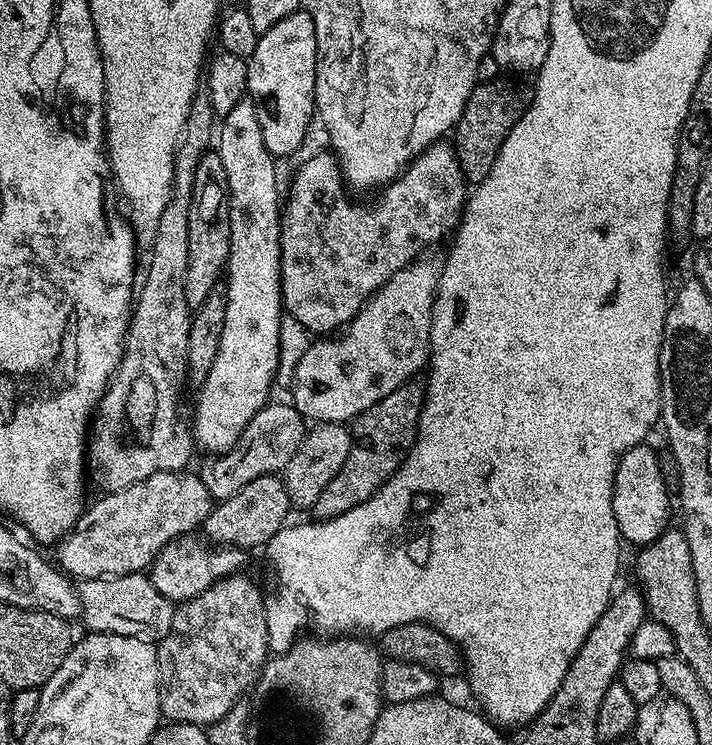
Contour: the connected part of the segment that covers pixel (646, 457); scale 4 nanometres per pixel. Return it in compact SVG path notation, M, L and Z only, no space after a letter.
M647 443L634 446L630 450L624 452L624 457L618 462L618 470L616 471L616 481L614 482L614 490L612 491L612 505L614 506L614 518L618 522L618 530L621 537L625 541L628 540L635 546L643 546L652 544L663 532L669 527L668 511L673 511L674 504L670 499L670 493L666 483L662 480L662 473L658 468L657 449L655 447L648 448Z

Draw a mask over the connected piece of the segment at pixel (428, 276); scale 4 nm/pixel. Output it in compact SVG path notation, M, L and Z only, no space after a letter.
M413 262L407 268L401 268L395 272L377 292L373 292L371 296L365 300L356 316L348 321L343 329L344 337L337 344L316 344L309 343L308 349L302 354L301 360L297 364L294 387L291 389L291 399L297 408L300 409L301 415L312 422L352 422L357 416L360 416L369 408L374 406L374 402L378 402L382 398L386 398L386 394L390 394L394 390L405 387L409 383L408 379L415 374L416 371L423 369L428 363L430 349L428 346L428 335L432 329L432 304L436 300L436 286L438 283L437 265L420 264L421 262Z

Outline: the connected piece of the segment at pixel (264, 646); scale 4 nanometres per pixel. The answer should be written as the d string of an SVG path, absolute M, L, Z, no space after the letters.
M242 575L223 576L200 593L175 605L172 629L162 640L164 652L162 648L160 662L160 706L169 721L215 726L224 719L237 700L245 695L244 691L255 680L257 683L261 679L264 665L270 659L268 612L264 609L264 596L259 586L250 577Z

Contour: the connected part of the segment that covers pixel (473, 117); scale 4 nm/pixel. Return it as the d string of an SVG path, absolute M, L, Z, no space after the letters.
M497 78L477 83L476 89L470 94L466 102L466 110L462 118L456 123L454 129L454 147L456 149L456 161L460 163L460 169L465 181L473 185L481 184L490 174L494 166L494 158L498 158L498 150L502 142L506 142L506 134L522 118L522 114L532 105L533 89L524 84L519 84L519 79Z

